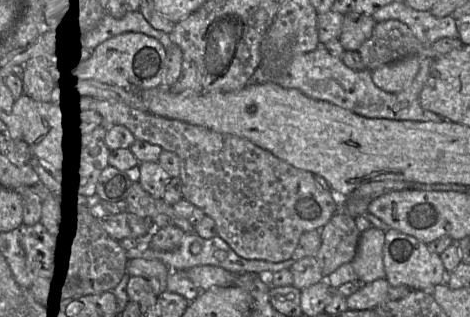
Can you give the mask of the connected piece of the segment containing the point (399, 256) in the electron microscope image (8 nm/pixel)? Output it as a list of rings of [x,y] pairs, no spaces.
[[[393,228],[385,232],[383,263],[386,280],[390,285],[406,286],[417,291],[432,291],[435,286],[444,284],[444,279],[448,274],[440,254],[431,252],[427,244]]]

